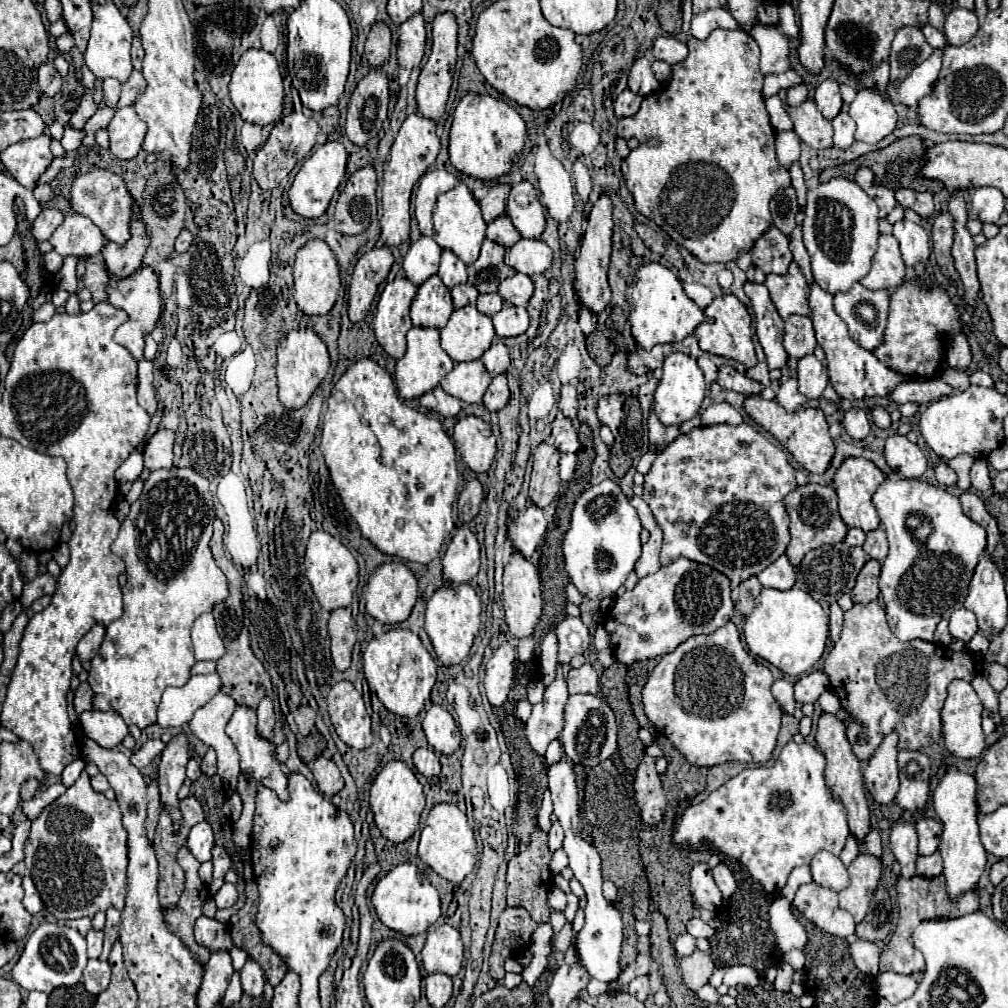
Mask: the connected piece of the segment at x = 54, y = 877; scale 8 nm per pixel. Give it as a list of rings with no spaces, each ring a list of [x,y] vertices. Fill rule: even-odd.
[[[83,770],[77,782],[67,788],[67,792],[49,804],[39,818],[33,820],[29,838],[25,842],[25,866],[31,872],[31,878],[43,898],[45,908],[57,920],[69,918],[93,918],[95,912],[115,906],[123,910],[125,900],[125,880],[127,880],[127,832],[121,824],[121,810],[117,800],[107,800],[101,792],[93,792],[89,776]]]

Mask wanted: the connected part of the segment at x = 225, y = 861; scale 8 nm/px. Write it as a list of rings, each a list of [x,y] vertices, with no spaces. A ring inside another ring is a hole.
[[[215,846],[215,848],[213,848],[213,858],[211,858],[211,862],[213,862],[213,880],[209,885],[209,892],[214,896],[225,883],[225,874],[227,874],[227,870],[229,870],[233,864],[231,864],[231,858],[229,858],[229,854],[225,852],[223,846]]]

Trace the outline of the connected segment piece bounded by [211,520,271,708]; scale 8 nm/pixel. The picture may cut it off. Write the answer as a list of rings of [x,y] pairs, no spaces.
[[[215,520],[213,526],[215,526],[215,530],[213,530],[213,538],[211,538],[211,552],[215,556],[217,566],[223,570],[223,574],[227,576],[227,582],[229,582],[229,598],[213,608],[213,616],[217,620],[217,630],[219,630],[219,636],[223,638],[223,642],[225,642],[225,650],[227,650],[225,656],[217,660],[217,674],[221,676],[221,682],[223,682],[221,692],[229,694],[239,706],[257,708],[259,700],[267,694],[267,690],[271,690],[271,678],[265,672],[263,664],[255,658],[255,654],[251,650],[249,630],[243,624],[243,604],[241,604],[241,598],[243,598],[243,592],[241,592],[243,576],[233,566],[233,562],[225,556],[225,550],[223,550],[223,524],[221,524],[221,520]]]

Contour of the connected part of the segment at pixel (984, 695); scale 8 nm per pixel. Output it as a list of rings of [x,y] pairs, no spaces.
[[[977,674],[977,678],[973,678],[971,686],[975,688],[975,692],[977,692],[977,696],[981,698],[983,706],[985,706],[987,710],[993,712],[993,720],[995,720],[995,724],[999,724],[999,722],[1001,722],[1001,716],[997,714],[997,706],[999,706],[997,692],[991,688],[991,684],[987,682],[987,678],[985,678],[983,674]]]

